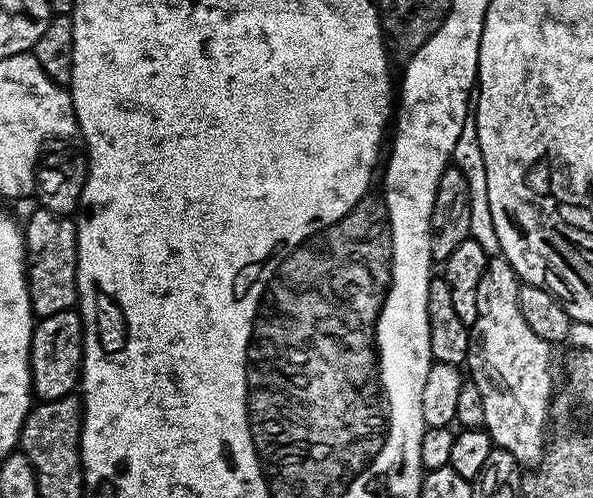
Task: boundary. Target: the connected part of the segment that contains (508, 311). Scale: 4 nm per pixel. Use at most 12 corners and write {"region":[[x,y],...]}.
{"region":[[488,257],[465,370],[483,426],[531,468],[545,453],[552,343],[519,275]]}

